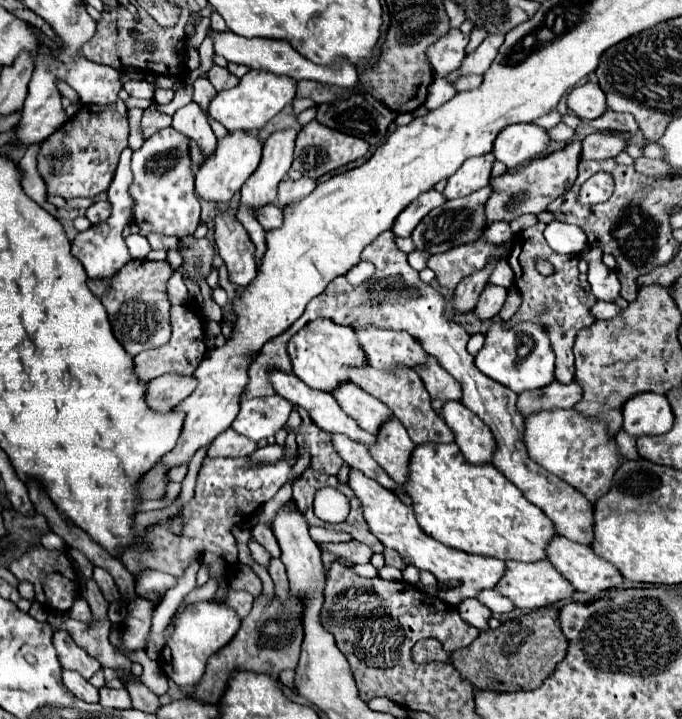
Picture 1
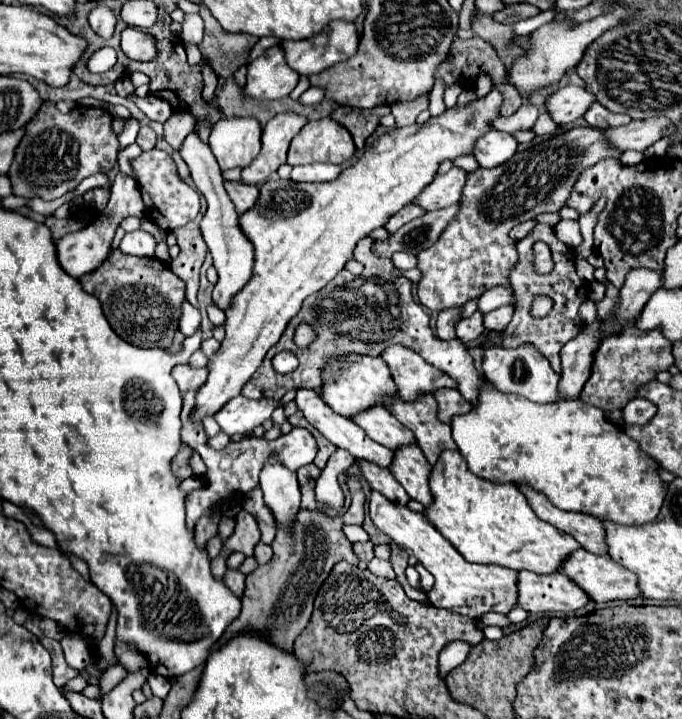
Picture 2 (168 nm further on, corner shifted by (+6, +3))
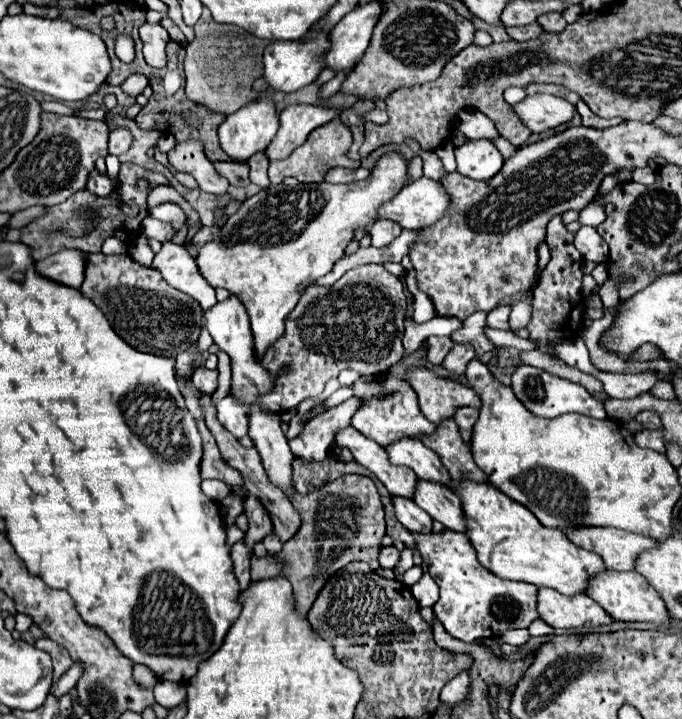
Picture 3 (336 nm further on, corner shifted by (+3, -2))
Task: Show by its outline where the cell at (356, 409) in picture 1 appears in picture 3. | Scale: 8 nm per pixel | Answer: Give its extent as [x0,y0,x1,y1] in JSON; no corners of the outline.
[387,440,455,490]

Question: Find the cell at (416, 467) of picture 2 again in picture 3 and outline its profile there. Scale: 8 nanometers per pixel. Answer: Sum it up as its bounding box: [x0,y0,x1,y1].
[415,480,467,532]

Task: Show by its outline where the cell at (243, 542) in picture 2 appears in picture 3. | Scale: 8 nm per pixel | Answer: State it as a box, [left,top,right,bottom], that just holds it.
[245,496,273,546]

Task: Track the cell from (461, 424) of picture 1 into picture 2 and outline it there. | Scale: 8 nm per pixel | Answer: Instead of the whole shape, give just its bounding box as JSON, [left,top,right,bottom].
[452,379,666,525]

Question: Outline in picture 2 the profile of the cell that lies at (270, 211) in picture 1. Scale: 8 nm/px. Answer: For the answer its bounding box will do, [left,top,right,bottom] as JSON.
[224,181,258,215]

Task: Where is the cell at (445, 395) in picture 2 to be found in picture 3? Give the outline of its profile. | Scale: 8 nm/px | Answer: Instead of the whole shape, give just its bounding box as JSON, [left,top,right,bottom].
[455,408,479,444]

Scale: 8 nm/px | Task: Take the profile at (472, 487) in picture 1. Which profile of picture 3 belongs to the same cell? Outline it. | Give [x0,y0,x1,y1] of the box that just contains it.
[457,480,605,596]

